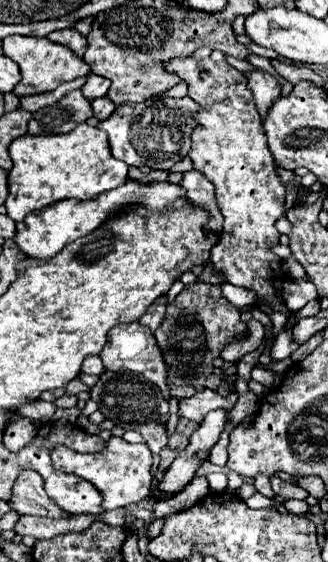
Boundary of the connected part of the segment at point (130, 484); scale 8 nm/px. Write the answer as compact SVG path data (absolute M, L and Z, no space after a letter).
M110 437L106 447L98 453L76 453L76 451L60 445L60 447L52 449L52 461L58 469L84 477L98 491L102 491L104 511L140 503L142 499L146 499L150 495L152 453L150 453L148 445L144 445L144 443L128 443L122 437Z

